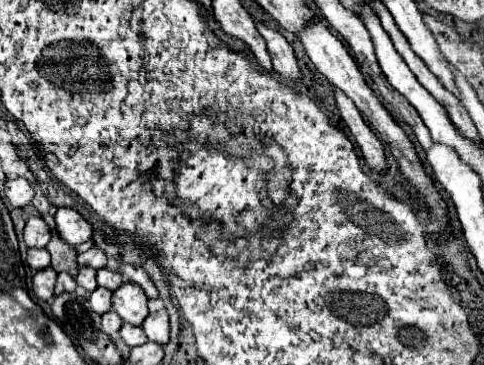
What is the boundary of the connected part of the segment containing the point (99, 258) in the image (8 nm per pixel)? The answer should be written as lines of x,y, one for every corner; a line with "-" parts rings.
92,246
84,254
78,254
78,268
94,268
94,270
100,270
104,266
106,266
106,256
96,246

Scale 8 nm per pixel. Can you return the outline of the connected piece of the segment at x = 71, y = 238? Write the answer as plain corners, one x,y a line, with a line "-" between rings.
58,208
54,214
56,230
64,242
70,246
80,246
92,238
92,226
72,208

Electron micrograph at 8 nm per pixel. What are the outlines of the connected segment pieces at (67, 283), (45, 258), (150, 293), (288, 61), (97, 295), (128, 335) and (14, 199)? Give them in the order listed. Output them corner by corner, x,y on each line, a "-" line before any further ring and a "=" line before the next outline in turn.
60,272
58,280
56,280
56,294
74,292
74,290
76,290
76,280
68,272
=
30,248
28,250
28,266
32,270
44,270
50,266
50,254
48,250
38,250
38,248
=
122,264
122,266
118,268
118,274
126,276
126,280
130,280
130,282
134,282
134,284
142,286
142,290
144,290
144,294
146,294
148,298
158,298
158,292
156,292
156,288
154,288
152,280
148,278
148,274
144,272
144,268
142,268
142,266
=
256,20
256,28
266,40
266,46
268,46
268,52
270,52
270,58
272,58
272,68
278,74
282,74
282,76
286,76
290,80
300,78
300,68
296,64
294,50
286,42
286,38
278,30
264,26
260,20
=
96,288
96,290
90,294
88,300
90,300
92,310
102,316
102,314
106,314
106,312
110,310
110,306
112,306
110,298
112,298
112,292
110,292
110,290
106,290
106,288
=
122,324
120,336
122,336
122,340
124,340
130,348
140,346
140,344
146,342
146,334
144,334
144,330
142,330
140,326
128,326
128,324
=
14,178
6,182
6,198
10,200
12,206
24,208
32,202
34,198
34,188
30,186
30,182
26,178

